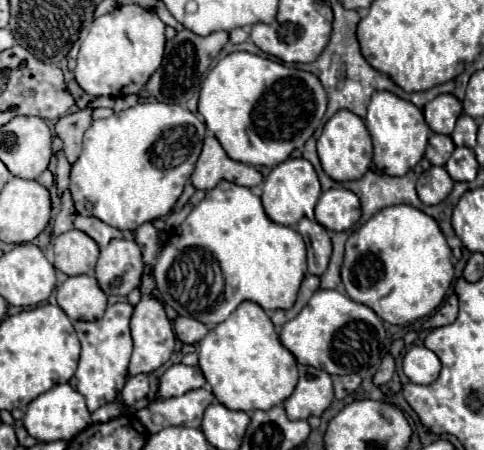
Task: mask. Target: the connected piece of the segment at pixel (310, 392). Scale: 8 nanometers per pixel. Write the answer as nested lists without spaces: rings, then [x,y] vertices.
[[[298,366],[300,380],[292,396],[284,402],[290,420],[306,420],[310,416],[320,416],[334,400],[332,378],[318,368]]]

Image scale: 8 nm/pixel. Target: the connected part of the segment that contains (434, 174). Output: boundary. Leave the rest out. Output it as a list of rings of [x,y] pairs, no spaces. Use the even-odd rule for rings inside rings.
[[[432,166],[430,170],[420,174],[418,184],[416,184],[416,192],[426,206],[434,206],[450,194],[452,186],[454,186],[454,182],[448,176],[448,172],[442,166]]]

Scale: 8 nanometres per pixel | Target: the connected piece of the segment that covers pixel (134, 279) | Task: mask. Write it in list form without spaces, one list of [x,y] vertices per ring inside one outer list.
[[[112,240],[96,264],[96,280],[106,294],[126,296],[140,286],[142,278],[142,252],[134,240]]]

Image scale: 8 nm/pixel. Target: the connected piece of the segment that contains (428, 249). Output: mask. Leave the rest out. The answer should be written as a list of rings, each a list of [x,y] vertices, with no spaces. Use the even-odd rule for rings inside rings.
[[[398,204],[380,210],[346,242],[342,282],[346,294],[370,306],[390,324],[408,324],[434,312],[454,280],[450,248],[434,218],[422,210]]]

